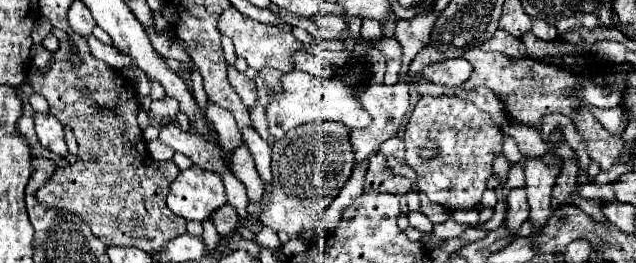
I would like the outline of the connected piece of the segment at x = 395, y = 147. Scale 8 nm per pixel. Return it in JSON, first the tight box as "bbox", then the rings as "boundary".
{"bbox":[379,137,405,159],"boundary":[[[393,137],[389,141],[385,141],[381,147],[379,147],[379,153],[383,155],[393,155],[397,159],[403,159],[403,151],[405,151],[405,143],[401,137]]]}

